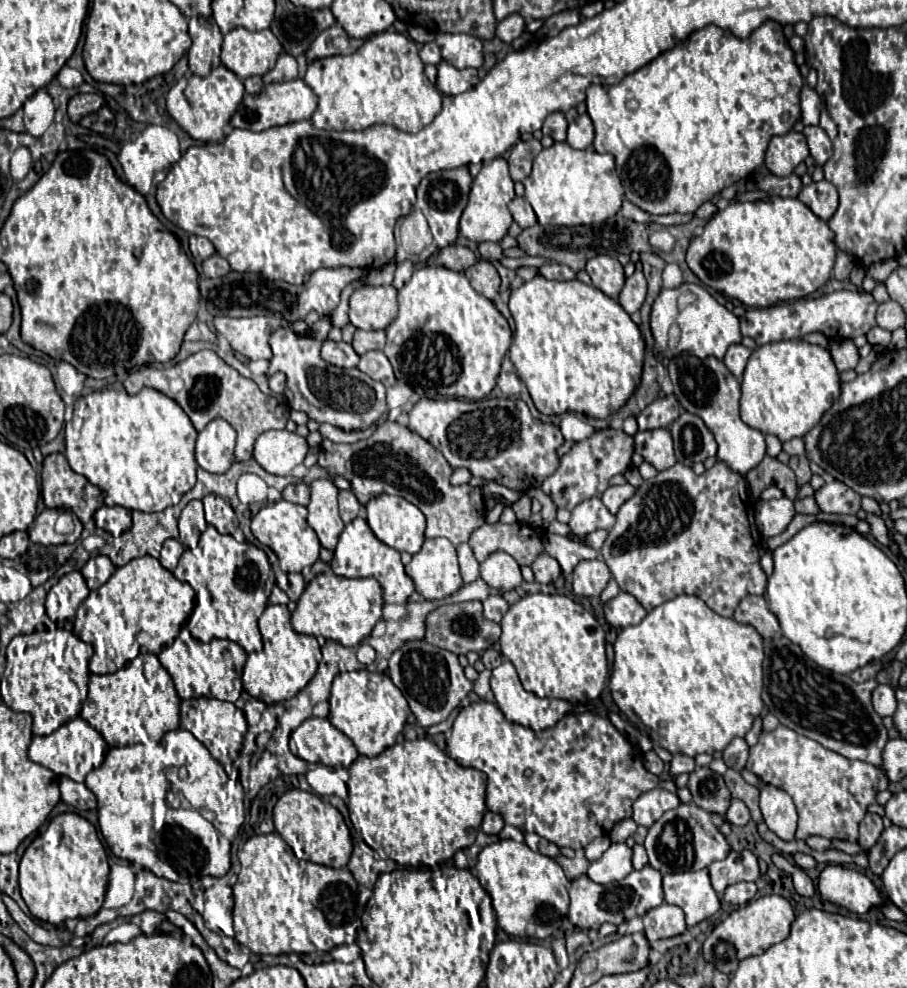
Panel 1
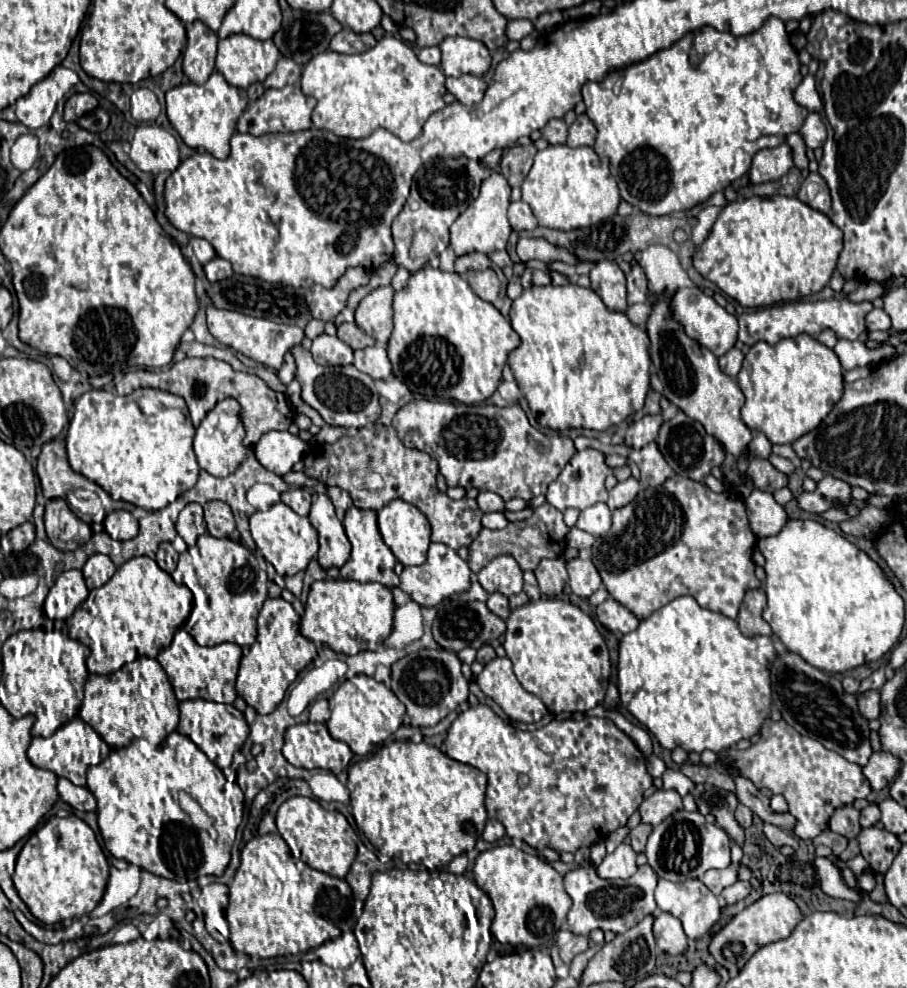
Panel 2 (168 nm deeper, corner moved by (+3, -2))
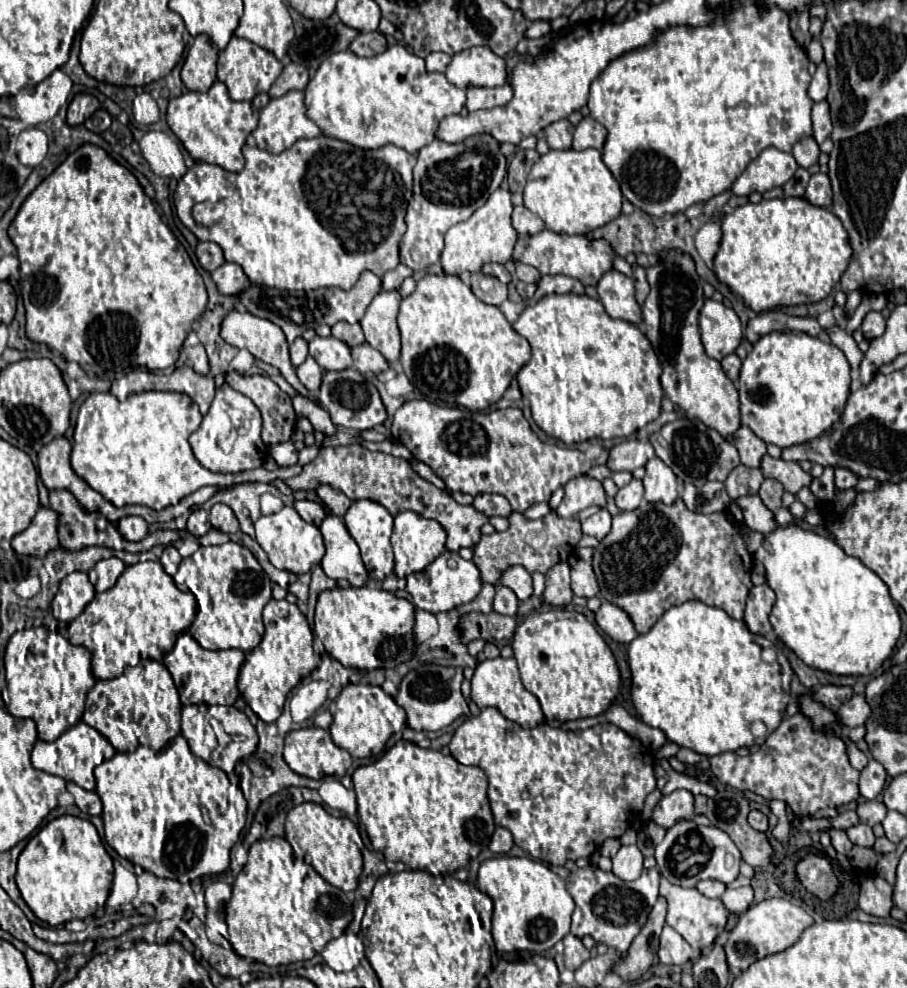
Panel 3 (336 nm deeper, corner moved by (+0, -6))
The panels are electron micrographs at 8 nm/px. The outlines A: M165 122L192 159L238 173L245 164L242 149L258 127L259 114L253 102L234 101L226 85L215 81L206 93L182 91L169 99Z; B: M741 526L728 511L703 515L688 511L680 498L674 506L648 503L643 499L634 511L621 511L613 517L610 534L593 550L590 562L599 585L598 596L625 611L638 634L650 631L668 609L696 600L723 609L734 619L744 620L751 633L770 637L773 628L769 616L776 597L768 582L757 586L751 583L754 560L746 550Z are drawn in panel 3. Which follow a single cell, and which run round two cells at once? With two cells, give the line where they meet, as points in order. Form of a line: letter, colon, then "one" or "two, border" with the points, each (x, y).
A: one
B: two, border (753, 586), (746, 596), (743, 619)

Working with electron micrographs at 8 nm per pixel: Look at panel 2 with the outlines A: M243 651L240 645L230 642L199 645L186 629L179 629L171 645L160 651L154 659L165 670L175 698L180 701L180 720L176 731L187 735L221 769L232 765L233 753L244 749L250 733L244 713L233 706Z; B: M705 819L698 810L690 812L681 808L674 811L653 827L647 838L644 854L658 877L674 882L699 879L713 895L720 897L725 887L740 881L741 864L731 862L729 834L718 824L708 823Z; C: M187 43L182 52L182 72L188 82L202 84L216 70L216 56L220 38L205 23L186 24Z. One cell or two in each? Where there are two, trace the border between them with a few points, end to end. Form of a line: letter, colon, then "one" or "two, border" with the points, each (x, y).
A: two, border (180, 702), (198, 697), (232, 704)
B: two, border (731, 863), (722, 868), (710, 868), (701, 877), (702, 879)
C: one

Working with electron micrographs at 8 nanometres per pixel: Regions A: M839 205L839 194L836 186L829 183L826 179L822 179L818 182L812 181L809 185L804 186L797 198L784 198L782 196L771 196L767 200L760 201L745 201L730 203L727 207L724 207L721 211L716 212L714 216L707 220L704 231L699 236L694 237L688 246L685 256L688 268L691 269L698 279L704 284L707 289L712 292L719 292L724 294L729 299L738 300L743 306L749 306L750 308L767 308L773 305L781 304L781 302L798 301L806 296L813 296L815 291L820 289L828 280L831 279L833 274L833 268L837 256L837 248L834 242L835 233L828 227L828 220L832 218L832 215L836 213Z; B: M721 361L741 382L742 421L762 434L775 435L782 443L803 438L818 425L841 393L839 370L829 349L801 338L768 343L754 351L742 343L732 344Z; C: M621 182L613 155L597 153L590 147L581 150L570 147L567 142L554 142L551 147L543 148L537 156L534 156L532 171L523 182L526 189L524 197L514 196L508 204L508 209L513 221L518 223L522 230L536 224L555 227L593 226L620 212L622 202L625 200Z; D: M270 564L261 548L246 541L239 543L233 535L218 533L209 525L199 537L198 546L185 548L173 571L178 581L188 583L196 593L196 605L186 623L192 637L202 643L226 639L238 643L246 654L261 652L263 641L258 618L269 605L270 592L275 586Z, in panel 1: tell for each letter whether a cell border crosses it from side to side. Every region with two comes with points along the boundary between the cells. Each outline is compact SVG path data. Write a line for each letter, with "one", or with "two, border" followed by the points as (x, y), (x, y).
A: two, border (797, 198), (812, 210), (826, 222)
B: two, border (751, 351), (745, 364), (741, 381)
C: two, border (524, 197), (533, 210), (537, 223)
D: one

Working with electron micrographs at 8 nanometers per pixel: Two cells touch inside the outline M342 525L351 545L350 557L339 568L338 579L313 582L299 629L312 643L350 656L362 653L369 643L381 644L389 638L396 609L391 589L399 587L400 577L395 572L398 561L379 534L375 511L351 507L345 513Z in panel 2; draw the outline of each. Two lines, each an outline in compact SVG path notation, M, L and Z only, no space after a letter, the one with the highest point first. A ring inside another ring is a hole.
M355 506L351 507L345 513L342 525L345 528L347 538L349 538L351 554L343 567L339 568L339 578L360 581L361 583L381 583L390 590L399 587L400 577L395 572L395 563L398 561L379 534L376 512L359 509Z
M325 578L313 582L307 595L305 613L300 617L301 634L318 646L328 646L336 654L355 655L369 643L385 643L393 627L396 604L392 591L381 583Z

